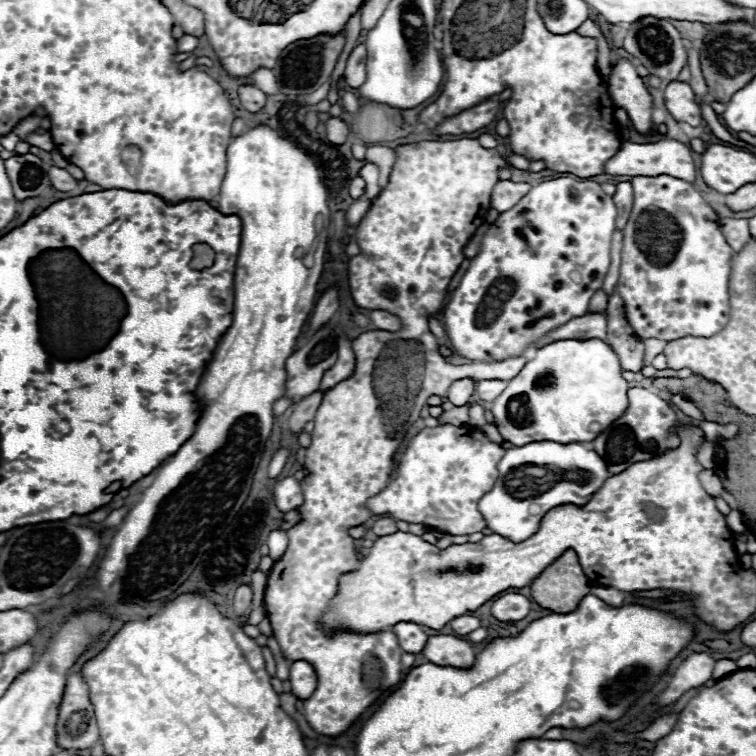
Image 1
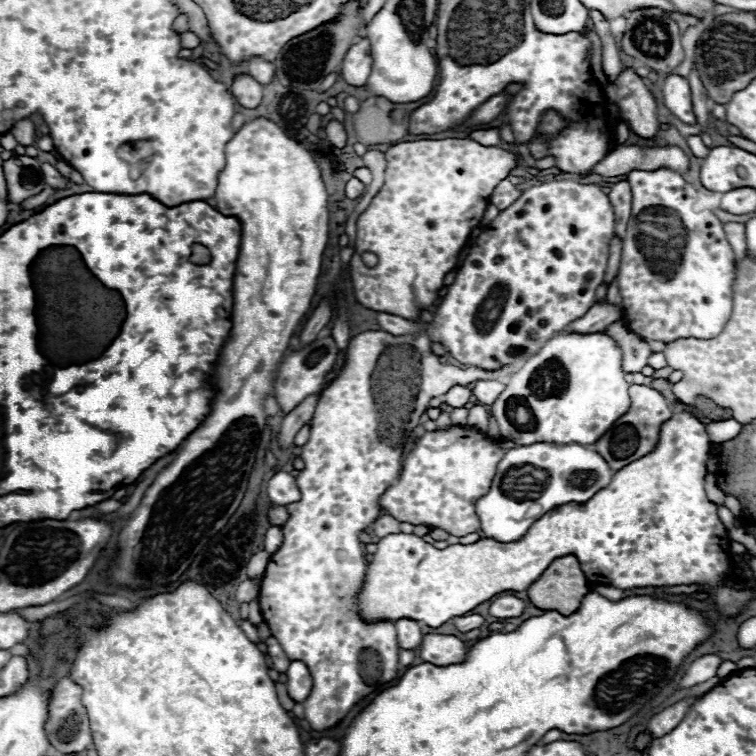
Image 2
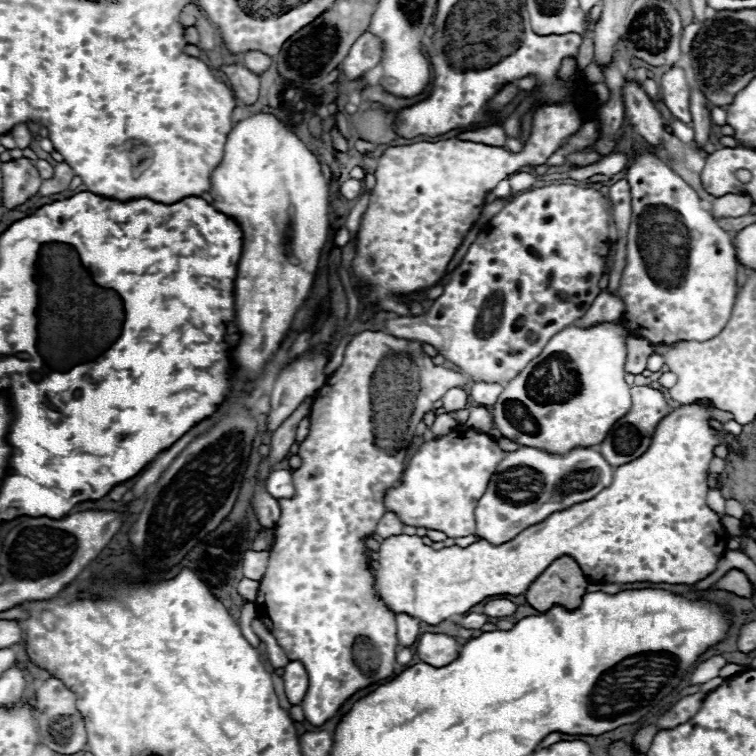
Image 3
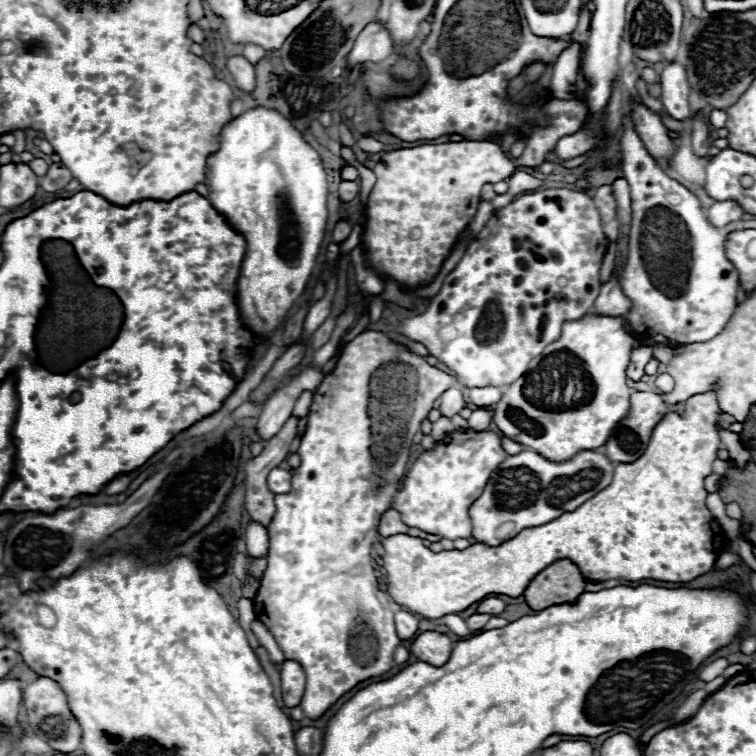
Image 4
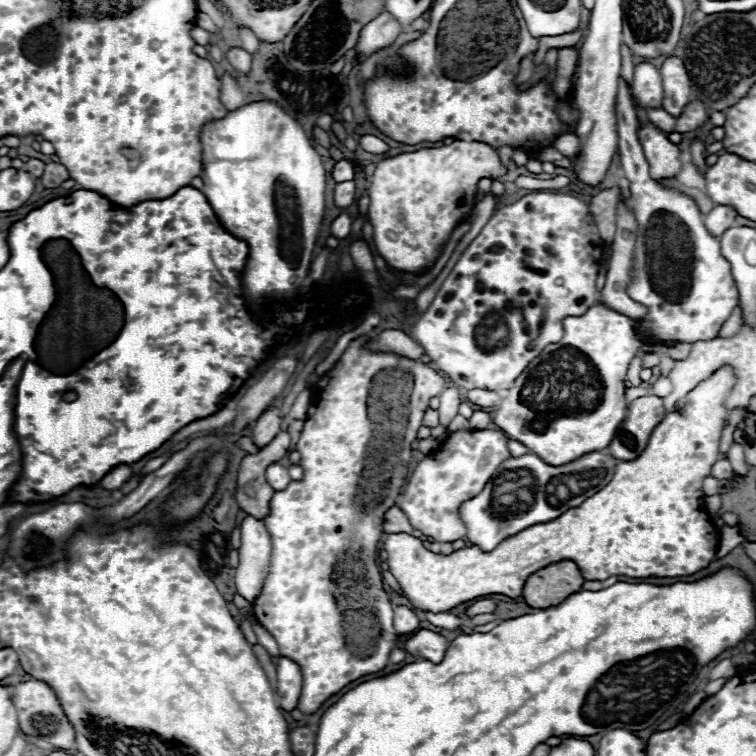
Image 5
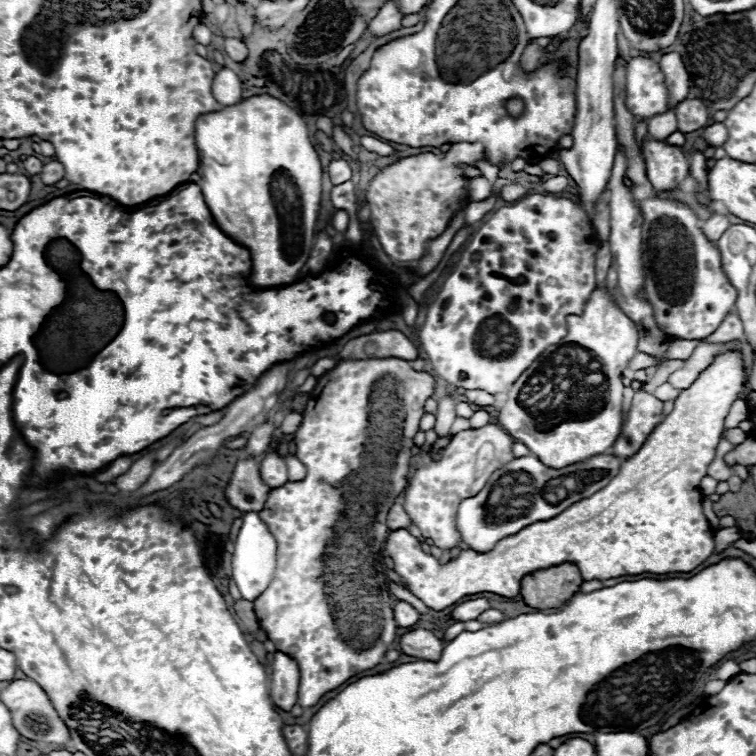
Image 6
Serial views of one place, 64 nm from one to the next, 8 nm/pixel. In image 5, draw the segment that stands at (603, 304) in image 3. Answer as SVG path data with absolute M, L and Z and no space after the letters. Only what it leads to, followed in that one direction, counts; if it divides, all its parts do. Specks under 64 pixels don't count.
M618 206L618 222L616 236L612 242L612 258L606 274L606 284L600 290L600 302L610 306L610 310L618 310L628 318L642 318L646 308L634 302L626 294L626 286L630 282L632 270L632 252L636 244L636 220L628 206Z

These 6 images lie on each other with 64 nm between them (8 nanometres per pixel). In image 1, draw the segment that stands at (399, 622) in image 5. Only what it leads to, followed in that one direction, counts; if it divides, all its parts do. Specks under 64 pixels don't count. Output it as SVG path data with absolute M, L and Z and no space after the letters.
M400 622L392 628L392 632L396 634L400 648L410 654L422 652L426 646L426 640L428 640L428 634L422 630L422 626L418 626L414 622Z

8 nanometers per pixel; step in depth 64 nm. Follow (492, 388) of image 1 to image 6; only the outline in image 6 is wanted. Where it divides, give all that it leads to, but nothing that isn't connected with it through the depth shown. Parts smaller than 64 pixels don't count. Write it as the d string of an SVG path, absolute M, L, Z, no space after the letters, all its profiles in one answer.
M466 390L464 396L470 404L478 404L478 406L492 406L496 400L492 394L488 394L484 390Z

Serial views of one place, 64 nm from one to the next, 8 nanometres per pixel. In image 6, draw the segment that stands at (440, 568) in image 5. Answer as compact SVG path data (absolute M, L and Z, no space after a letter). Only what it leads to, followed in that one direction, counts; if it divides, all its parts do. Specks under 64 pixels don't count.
M734 352L718 356L714 364L708 366L698 376L698 380L678 396L674 410L652 430L638 454L622 462L618 474L610 480L608 486L604 486L590 498L572 504L562 514L550 520L534 522L518 534L500 540L490 552L476 552L468 548L462 550L458 558L440 564L438 558L426 554L420 548L420 540L414 538L408 530L390 532L386 538L386 552L394 562L394 572L406 582L406 588L432 610L444 610L460 602L464 596L472 596L478 592L492 592L514 598L520 594L520 582L526 574L542 570L546 566L558 566L562 562L574 562L580 568L584 580L608 580L644 572L692 572L714 554L714 530L702 512L700 480L706 476L706 470L716 456L724 418L728 416L728 410L742 388L742 380L744 374L740 354Z

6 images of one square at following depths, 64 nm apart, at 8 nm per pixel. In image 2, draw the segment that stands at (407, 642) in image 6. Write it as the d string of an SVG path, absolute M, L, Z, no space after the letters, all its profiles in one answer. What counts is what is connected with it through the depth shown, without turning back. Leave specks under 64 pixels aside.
M426 634L420 646L420 656L424 662L436 664L436 666L460 664L468 656L468 646L456 636Z

